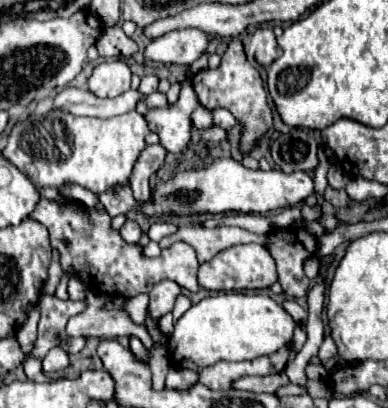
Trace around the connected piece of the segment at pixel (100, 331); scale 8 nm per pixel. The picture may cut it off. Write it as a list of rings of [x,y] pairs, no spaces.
[[[88,294],[88,306],[84,312],[72,316],[66,326],[68,336],[98,336],[98,338],[120,338],[120,336],[138,336],[146,346],[148,354],[152,354],[154,342],[146,328],[130,322],[126,310],[120,308],[104,308],[100,304],[100,294]]]

